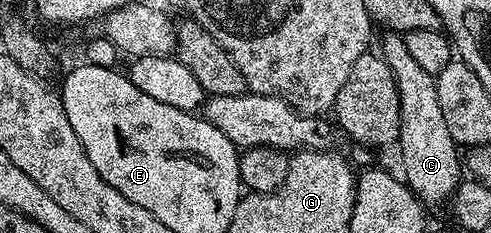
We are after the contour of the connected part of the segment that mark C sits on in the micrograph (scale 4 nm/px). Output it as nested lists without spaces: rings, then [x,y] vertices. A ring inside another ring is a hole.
[[[393,31],[383,32],[380,56],[395,77],[399,93],[399,135],[396,149],[402,152],[404,180],[419,201],[442,201],[453,198],[454,190],[464,173],[460,147],[448,131],[444,111],[440,111],[440,95],[435,74],[422,70],[408,52],[405,36]],[[459,153],[459,157],[458,157]]]

